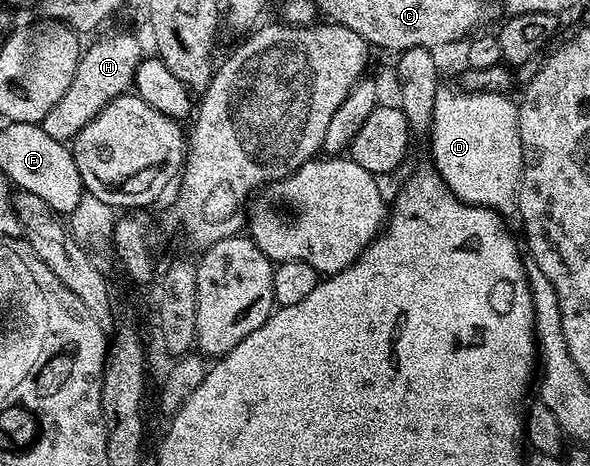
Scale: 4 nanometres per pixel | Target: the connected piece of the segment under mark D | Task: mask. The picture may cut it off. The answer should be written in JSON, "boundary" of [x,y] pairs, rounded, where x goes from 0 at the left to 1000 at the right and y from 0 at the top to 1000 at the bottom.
{"boundary":[[[747,189],[739,195],[732,234],[732,348],[747,386],[785,433],[798,442],[829,442],[861,464],[881,423],[881,382],[888,373],[888,320],[881,290],[881,238],[861,202],[798,202],[795,193]]]}

